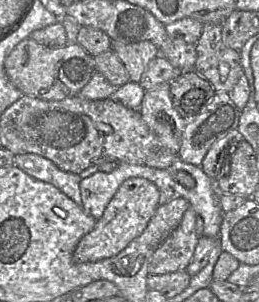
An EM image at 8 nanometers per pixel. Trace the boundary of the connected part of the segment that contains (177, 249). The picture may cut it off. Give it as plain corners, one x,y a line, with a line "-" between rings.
190,206
177,228
153,253
148,265
149,274
186,270
200,237
195,230
196,217
197,213

